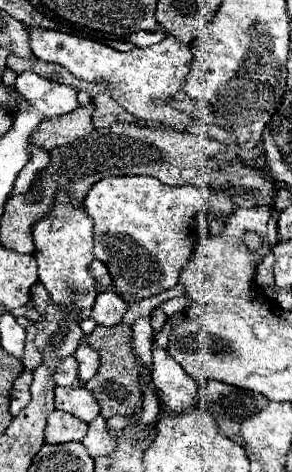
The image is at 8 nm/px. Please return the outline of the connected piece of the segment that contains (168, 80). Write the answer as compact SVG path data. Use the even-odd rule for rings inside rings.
M26 27L26 31L30 35L30 49L34 55L38 55L40 59L52 61L52 63L60 63L70 73L74 73L76 77L82 77L86 81L104 83L110 89L112 97L128 113L136 115L140 121L146 121L146 123L158 121L158 123L166 123L174 129L188 129L194 135L214 137L216 141L220 141L228 147L226 153L220 155L222 159L236 157L238 145L234 143L234 135L230 135L230 131L216 127L216 125L198 125L192 117L172 109L166 103L166 99L172 99L172 95L176 95L182 89L182 83L190 71L192 53L190 53L190 47L184 45L182 41L168 35L158 45L152 45L146 49L132 49L130 53L120 53L104 43L76 37L76 35L62 33L62 31L54 31L54 29Z

